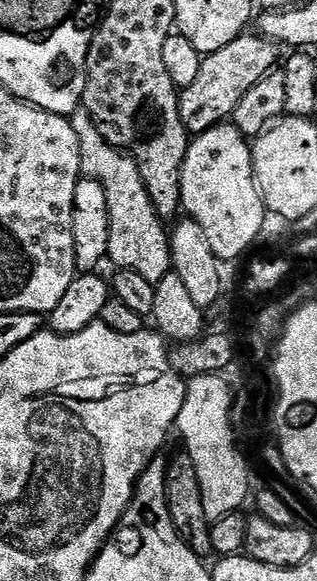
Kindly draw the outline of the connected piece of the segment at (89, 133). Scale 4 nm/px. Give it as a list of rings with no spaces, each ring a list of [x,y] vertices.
[[[85,109],[74,112],[72,122],[76,129],[76,137],[80,141],[80,157],[82,158],[82,175],[87,179],[100,181],[104,185],[104,197],[108,197],[108,217],[110,218],[110,240],[108,241],[109,262],[115,268],[132,273],[140,273],[147,281],[155,285],[165,275],[171,274],[170,240],[163,220],[159,219],[156,209],[152,209],[152,201],[146,192],[144,181],[140,177],[140,169],[125,151],[113,147],[96,129],[90,115]]]

